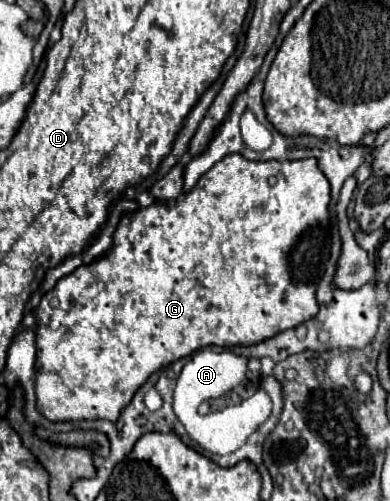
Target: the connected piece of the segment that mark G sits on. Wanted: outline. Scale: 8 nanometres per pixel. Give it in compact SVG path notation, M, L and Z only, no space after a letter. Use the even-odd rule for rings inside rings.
M233 153L233 155L223 157L219 163L215 163L215 165L197 181L197 185L195 185L187 195L183 195L181 199L175 201L175 205L169 205L167 201L155 201L153 205L149 205L149 207L145 207L145 209L137 209L133 215L129 213L129 215L121 217L121 221L119 221L119 225L117 225L117 231L115 231L115 235L113 235L113 245L111 245L111 249L109 249L105 255L101 255L101 257L97 257L95 261L91 261L89 265L81 265L81 267L75 269L71 275L63 277L63 279L55 285L55 289L41 299L41 303L39 303L39 307L37 307L37 331L35 331L35 335L37 335L37 339L35 339L35 343L37 343L37 361L35 361L35 373L37 373L37 381L35 381L37 409L39 409L49 421L83 421L83 419L109 419L109 421L115 421L115 419L119 417L119 411L133 399L135 391L149 379L149 375L155 373L155 371L159 371L159 369L165 369L169 363L173 363L173 361L177 361L177 359L181 359L181 357L187 357L187 355L191 355L193 351L197 351L197 349L201 349L201 347L207 347L207 345L233 347L233 345L259 343L259 341L263 341L263 339L269 339L269 337L285 331L285 329L293 329L293 327L297 327L297 325L313 319L313 317L317 315L317 311L319 311L319 305L317 305L317 299L315 299L317 285L319 285L319 279L323 277L323 271L325 271L325 265L327 265L327 259L329 259L329 253L331 253L331 213L329 213L329 203L331 203L331 185L329 185L329 181L327 181L327 177L323 175L323 171L319 169L315 157L297 159L297 161L249 161L249 159L245 159L243 155ZM51 297L57 297L57 299L59 299L59 305L57 305L55 309L49 309L49 299L51 299Z

